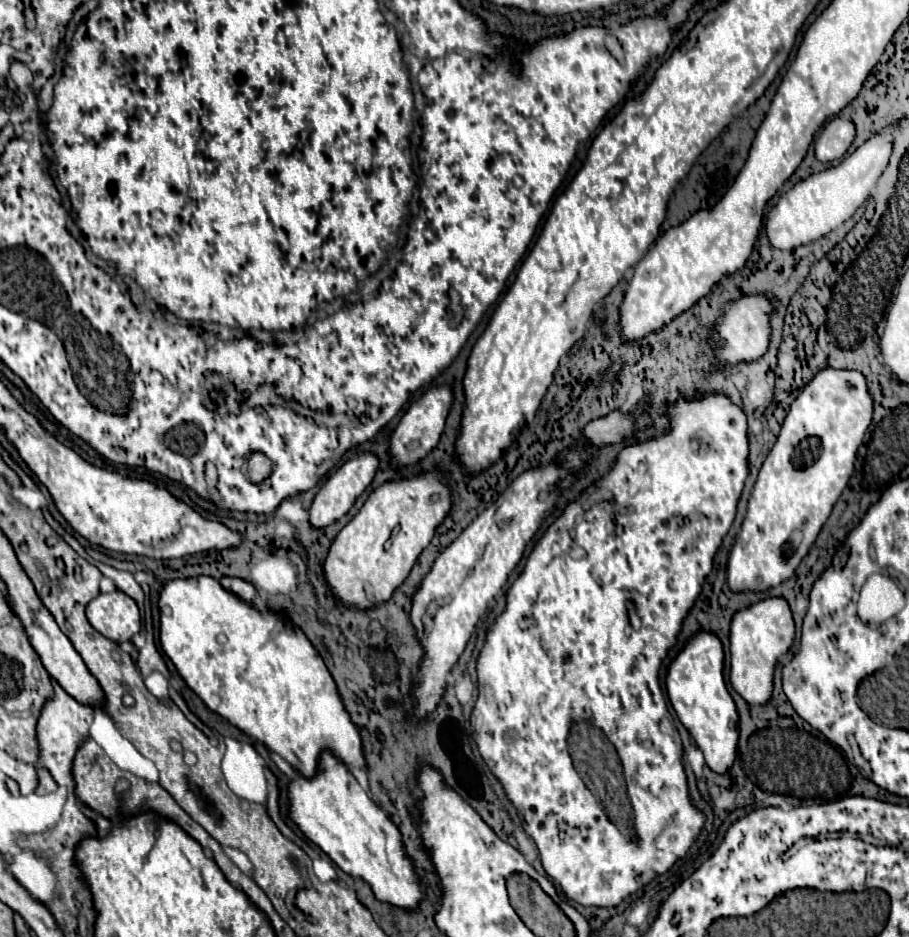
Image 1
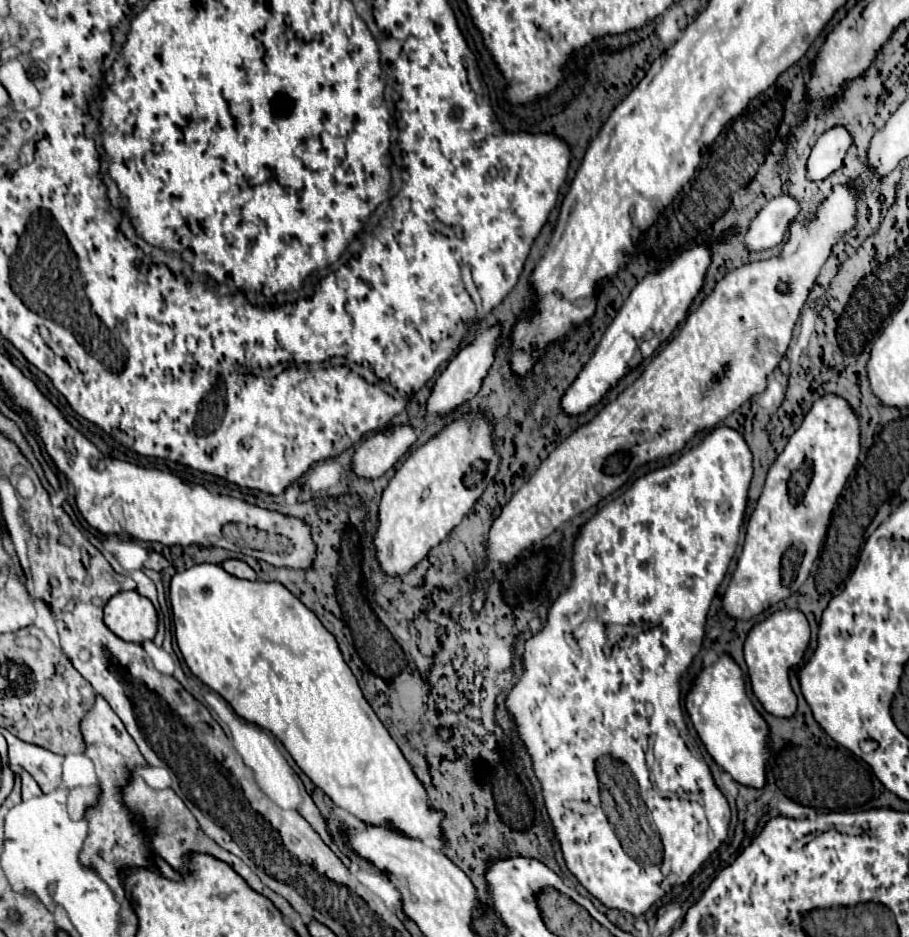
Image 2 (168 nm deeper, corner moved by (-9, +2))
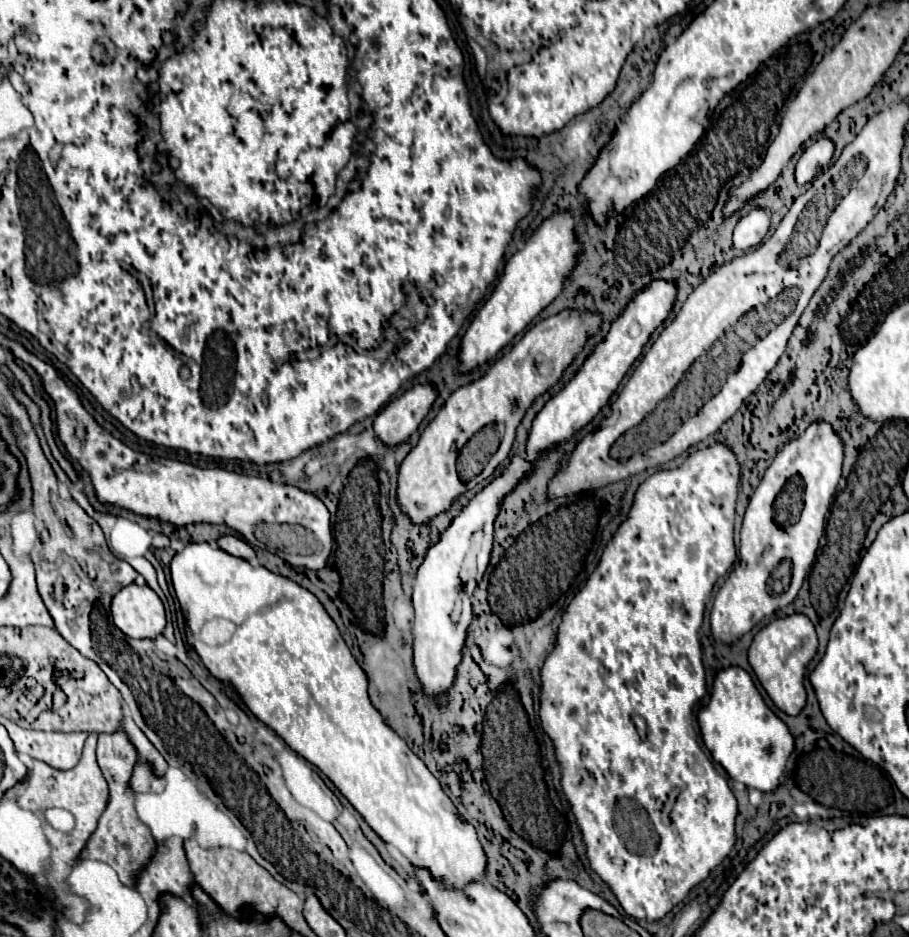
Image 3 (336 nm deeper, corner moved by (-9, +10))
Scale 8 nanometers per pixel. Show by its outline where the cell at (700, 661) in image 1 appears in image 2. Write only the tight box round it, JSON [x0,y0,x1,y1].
[686,656,770,788]

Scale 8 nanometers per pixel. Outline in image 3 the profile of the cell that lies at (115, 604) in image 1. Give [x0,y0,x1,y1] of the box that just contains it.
[112,584,166,638]

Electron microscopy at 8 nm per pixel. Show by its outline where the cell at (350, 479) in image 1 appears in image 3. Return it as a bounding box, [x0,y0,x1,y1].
[374,386,436,448]

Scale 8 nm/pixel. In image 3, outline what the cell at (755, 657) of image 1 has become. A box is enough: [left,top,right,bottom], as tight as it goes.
[748,612,818,716]

